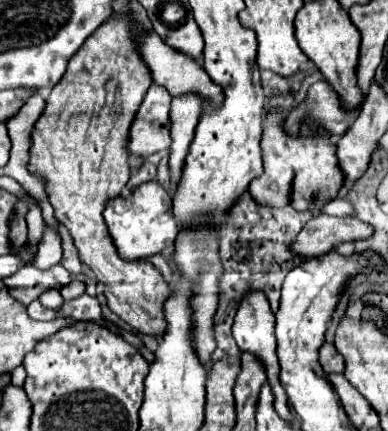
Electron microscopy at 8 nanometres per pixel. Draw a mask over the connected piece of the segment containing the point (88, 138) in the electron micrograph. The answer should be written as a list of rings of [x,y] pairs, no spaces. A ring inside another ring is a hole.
[[[108,19],[96,29],[84,45],[68,61],[68,69],[50,91],[46,107],[32,131],[30,171],[48,181],[46,193],[54,207],[54,215],[64,223],[80,253],[80,261],[88,265],[96,279],[104,285],[108,307],[132,329],[160,337],[164,331],[162,301],[168,295],[160,271],[150,261],[128,263],[116,255],[108,235],[102,211],[110,197],[118,197],[130,179],[128,165],[128,131],[132,119],[152,85],[140,55],[132,51],[124,19]],[[116,97],[124,99],[122,119],[108,115]]]

